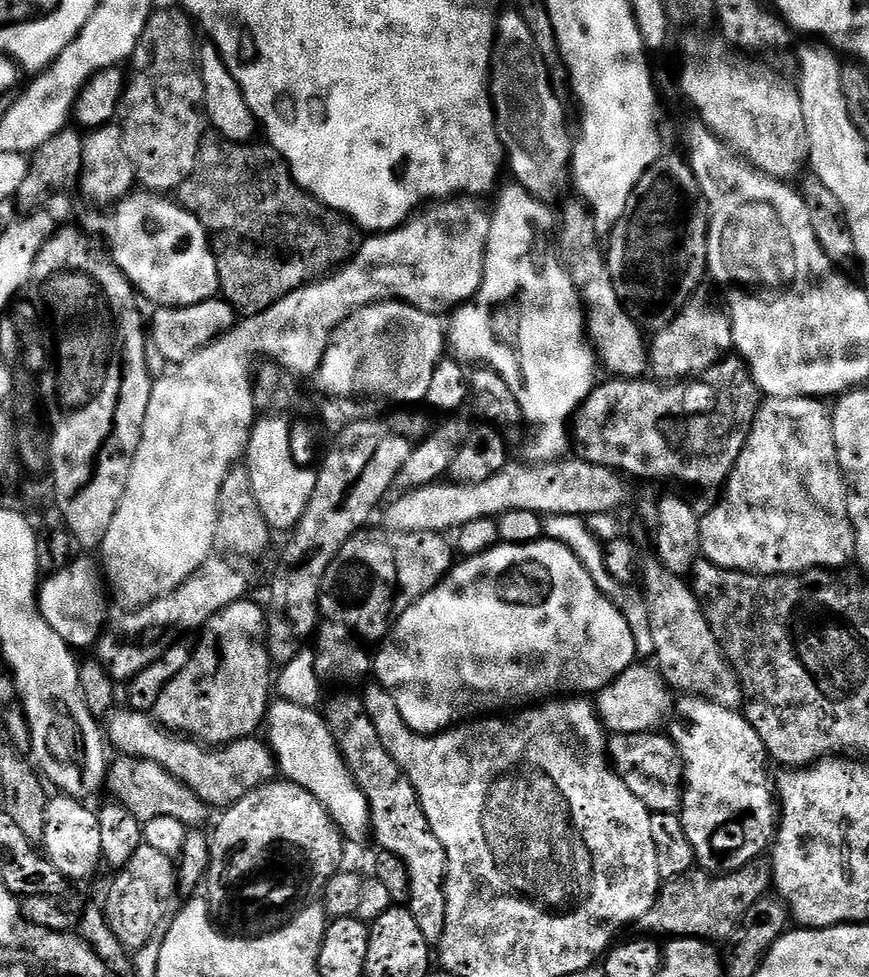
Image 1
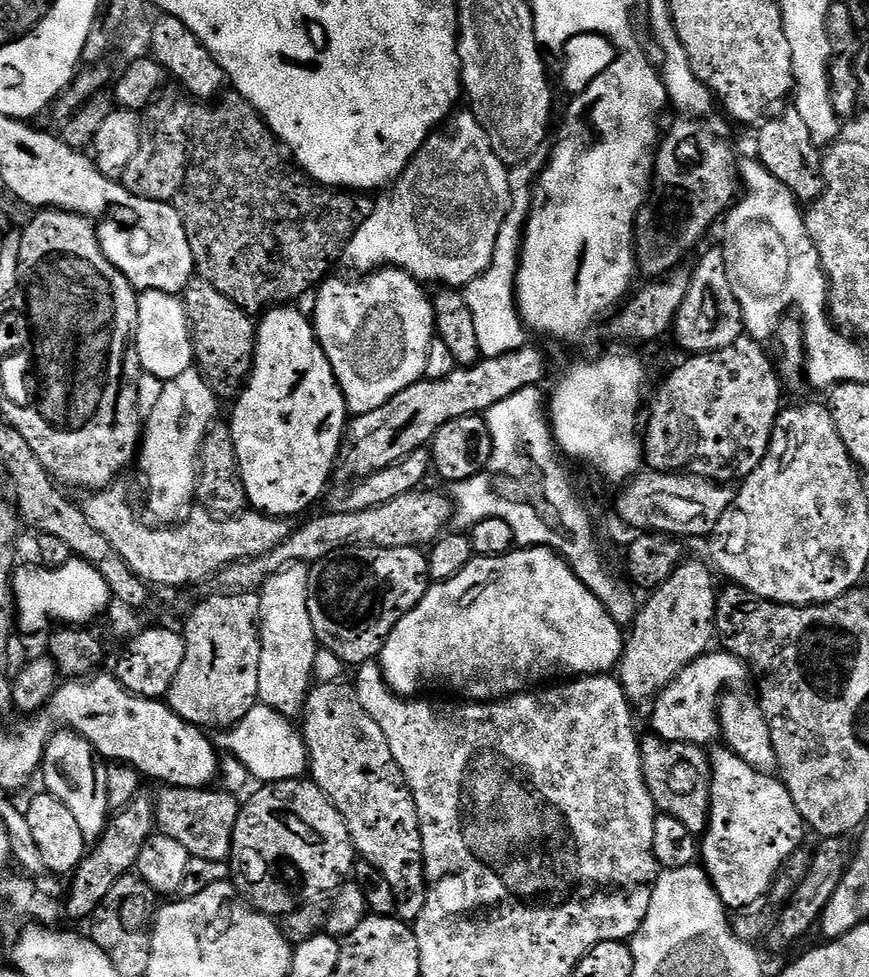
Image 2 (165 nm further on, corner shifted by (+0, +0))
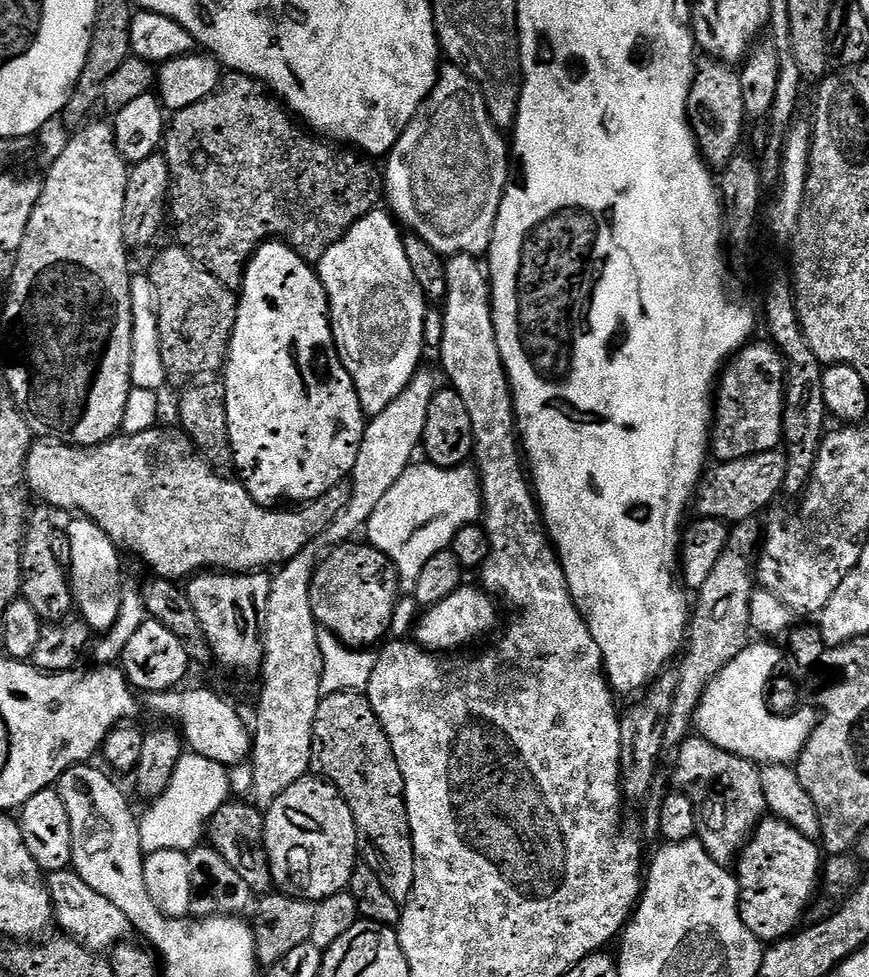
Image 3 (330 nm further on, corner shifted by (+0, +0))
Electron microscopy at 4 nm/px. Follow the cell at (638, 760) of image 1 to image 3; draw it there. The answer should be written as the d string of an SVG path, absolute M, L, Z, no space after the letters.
M699 734L689 735L682 741L674 756L676 765L672 768L672 780L676 784L673 785L675 791L685 792L690 802L694 802L696 836L714 862L731 865L768 812L760 768L751 760L714 746Z

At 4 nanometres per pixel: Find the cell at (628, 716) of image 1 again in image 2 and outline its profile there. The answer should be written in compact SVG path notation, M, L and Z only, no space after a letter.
M712 650L699 656L693 664L683 668L676 675L676 679L671 680L660 691L660 695L651 701L651 731L655 735L670 742L699 744L701 746L711 745L713 743L711 740L720 736L718 701L729 686L743 685L740 683L747 678L749 669L746 667L745 661L739 660L731 652L727 650L716 651Z

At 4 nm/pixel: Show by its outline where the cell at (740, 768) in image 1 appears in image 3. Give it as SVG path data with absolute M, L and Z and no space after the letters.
M765 818L735 861L734 875L740 884L740 917L746 930L761 942L785 940L797 931L817 895L822 848L813 837L798 834L785 820Z

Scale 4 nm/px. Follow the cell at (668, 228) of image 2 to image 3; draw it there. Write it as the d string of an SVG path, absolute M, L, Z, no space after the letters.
M704 54L697 59L696 73L688 95L688 122L700 154L713 169L723 169L728 159L737 155L746 134L746 113L742 102L740 73L731 64Z

